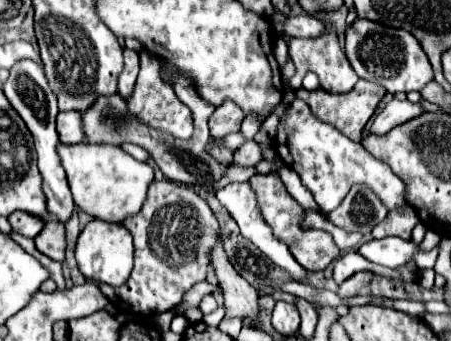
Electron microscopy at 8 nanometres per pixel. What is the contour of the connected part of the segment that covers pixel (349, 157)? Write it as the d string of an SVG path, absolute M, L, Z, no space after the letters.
M295 99L289 105L287 115L279 119L275 149L283 163L297 171L303 187L307 187L313 193L317 205L325 213L333 211L345 199L353 185L367 185L369 189L373 189L373 193L381 199L381 203L385 203L389 211L409 207L405 183L385 163L373 159L373 155L365 151L361 143L353 143L333 125L313 119L309 105L305 105L301 99Z

